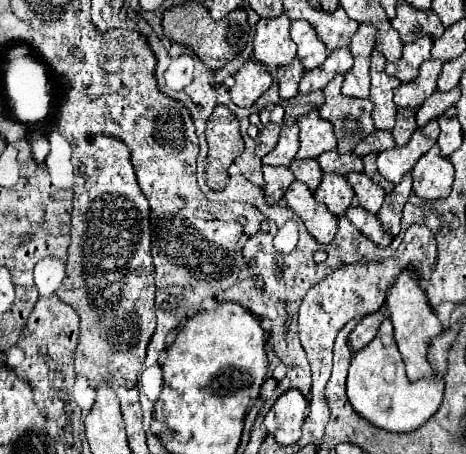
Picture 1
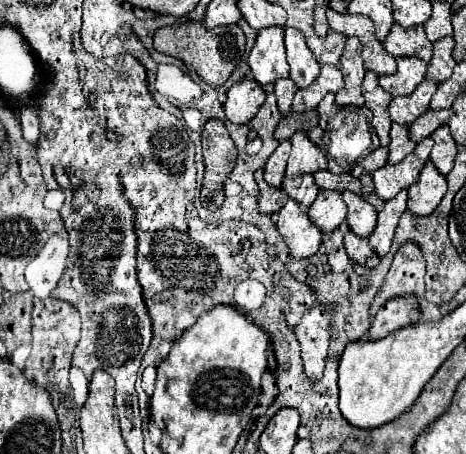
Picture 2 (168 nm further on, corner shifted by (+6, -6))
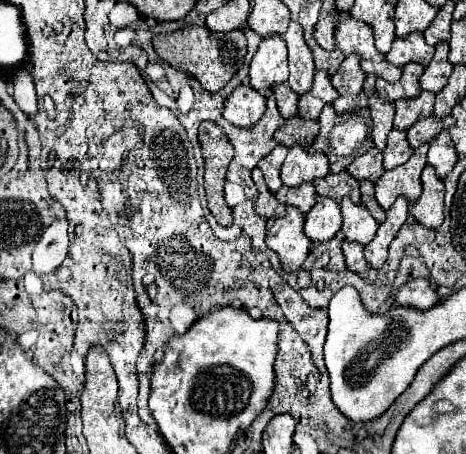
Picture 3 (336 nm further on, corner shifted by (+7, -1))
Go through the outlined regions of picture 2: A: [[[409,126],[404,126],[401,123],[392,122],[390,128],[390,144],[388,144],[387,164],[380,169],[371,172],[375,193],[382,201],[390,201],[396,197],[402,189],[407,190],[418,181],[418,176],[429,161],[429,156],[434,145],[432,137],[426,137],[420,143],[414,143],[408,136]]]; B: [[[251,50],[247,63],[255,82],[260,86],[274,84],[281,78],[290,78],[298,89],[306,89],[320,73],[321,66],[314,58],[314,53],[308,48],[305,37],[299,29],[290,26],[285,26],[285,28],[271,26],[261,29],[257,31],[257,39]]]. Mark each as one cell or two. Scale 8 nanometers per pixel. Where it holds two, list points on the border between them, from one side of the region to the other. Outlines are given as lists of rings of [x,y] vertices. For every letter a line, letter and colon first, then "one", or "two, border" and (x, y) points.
A: two, border (416, 143), (413, 149), (401, 161), (395, 164), (387, 164)
B: two, border (283, 28), (284, 50), (289, 77)

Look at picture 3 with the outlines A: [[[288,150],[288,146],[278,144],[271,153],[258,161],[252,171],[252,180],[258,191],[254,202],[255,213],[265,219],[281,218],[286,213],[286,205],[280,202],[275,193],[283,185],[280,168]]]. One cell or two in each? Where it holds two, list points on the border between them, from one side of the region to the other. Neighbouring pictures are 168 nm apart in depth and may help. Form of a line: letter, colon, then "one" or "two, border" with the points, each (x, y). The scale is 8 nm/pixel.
A: two, border (256, 167), (260, 170), (267, 187), (274, 193)

